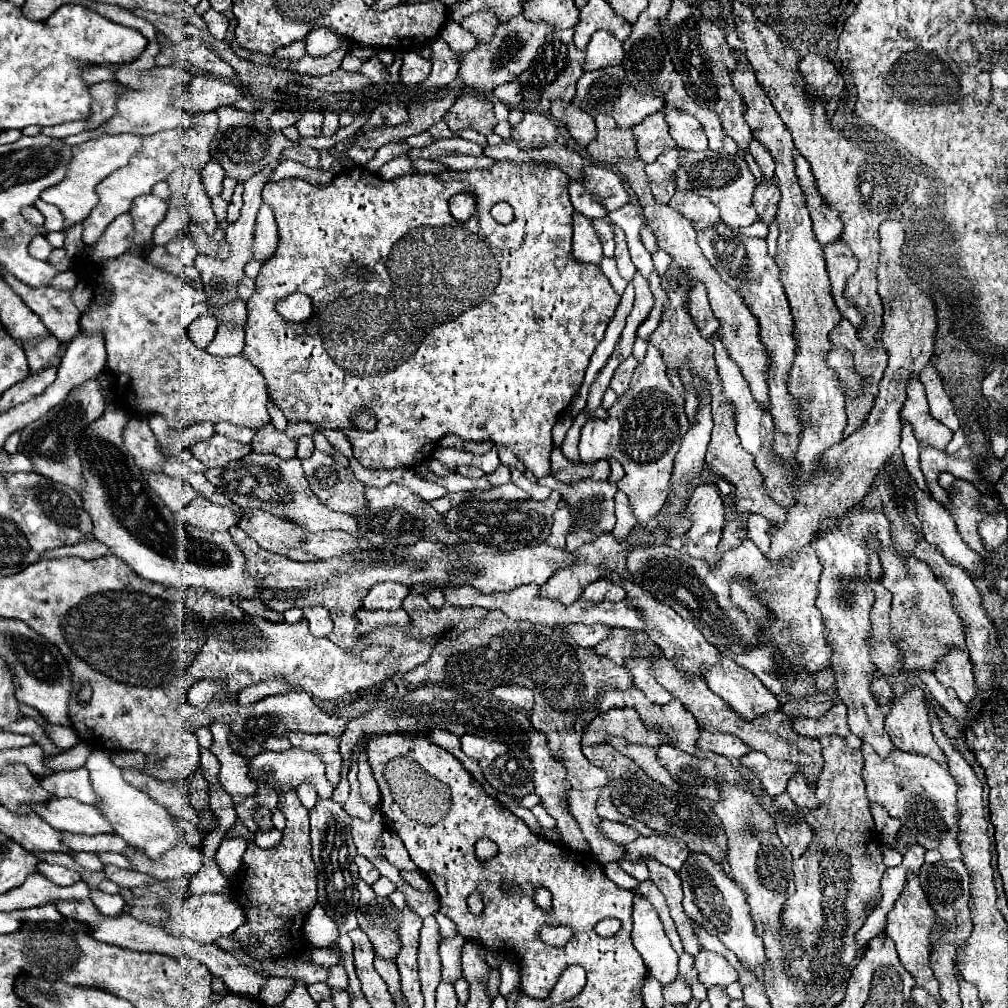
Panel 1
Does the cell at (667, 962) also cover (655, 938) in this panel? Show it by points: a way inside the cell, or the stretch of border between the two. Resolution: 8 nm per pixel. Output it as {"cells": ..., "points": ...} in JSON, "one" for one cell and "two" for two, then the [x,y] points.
{"cells":"one","points":[[663,950]]}

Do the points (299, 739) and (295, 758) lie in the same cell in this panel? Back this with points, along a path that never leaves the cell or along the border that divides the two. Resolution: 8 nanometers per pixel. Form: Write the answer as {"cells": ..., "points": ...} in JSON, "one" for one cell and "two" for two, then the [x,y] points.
{"cells":"two","points":[[292,747],[302,748],[304,751],[312,752],[312,755],[318,756],[324,764],[327,780],[334,787]]}

